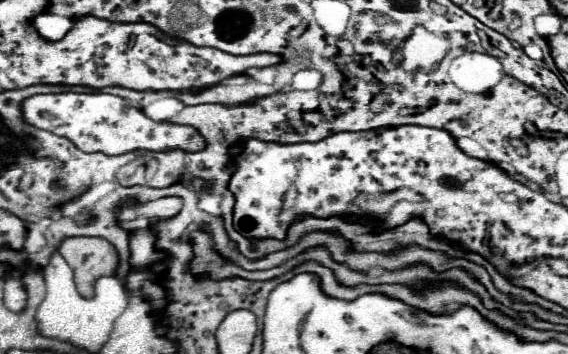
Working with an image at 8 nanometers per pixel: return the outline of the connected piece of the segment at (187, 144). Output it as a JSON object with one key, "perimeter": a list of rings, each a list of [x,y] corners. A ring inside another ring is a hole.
{"perimeter":[[[48,93],[34,95],[22,103],[22,119],[28,125],[46,129],[54,135],[70,139],[82,151],[102,151],[106,155],[120,155],[128,151],[166,151],[184,149],[200,151],[204,139],[194,127],[184,127],[168,121],[152,121],[140,109],[126,105],[122,97],[108,93]]]}

